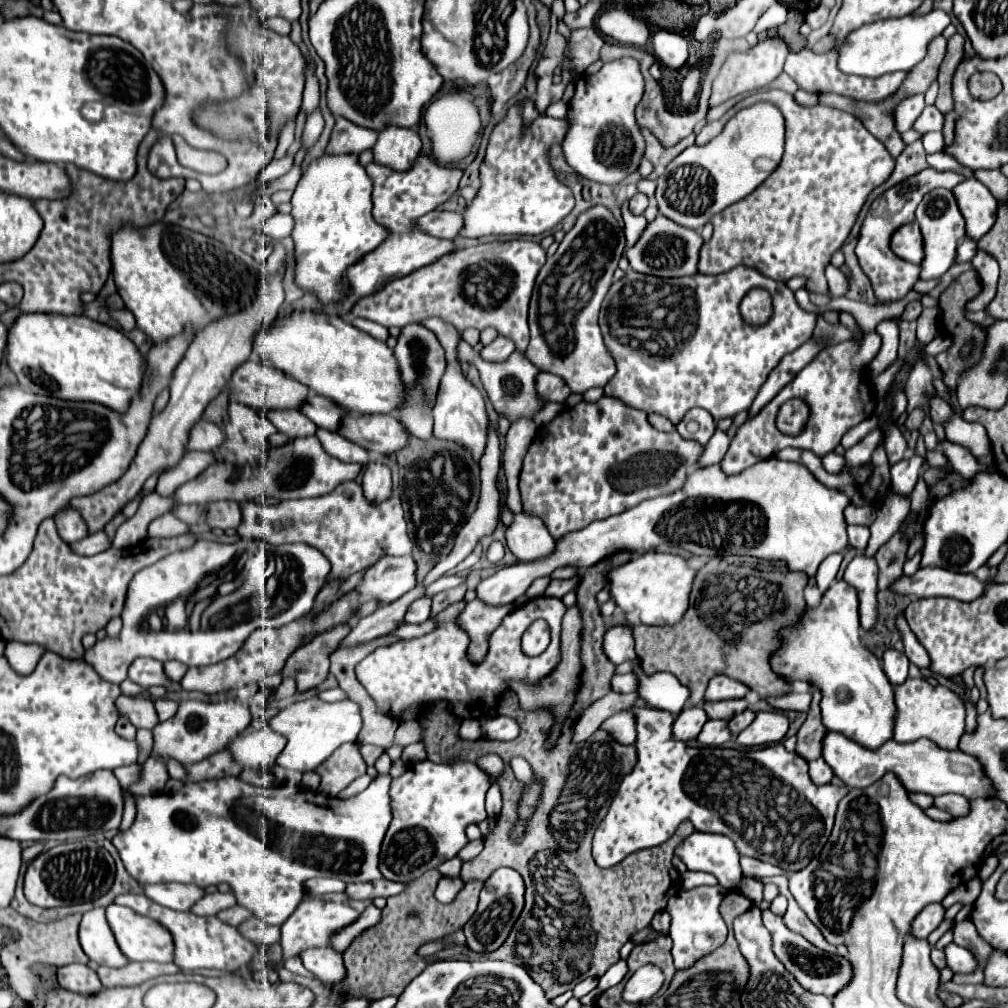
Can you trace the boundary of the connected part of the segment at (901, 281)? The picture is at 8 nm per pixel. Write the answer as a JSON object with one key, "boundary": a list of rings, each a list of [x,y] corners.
{"boundary":[[[926,168],[914,176],[910,176],[908,180],[902,180],[900,184],[896,184],[894,188],[886,190],[882,196],[878,196],[864,222],[860,228],[860,236],[858,236],[858,244],[856,244],[856,256],[860,262],[860,268],[864,270],[864,274],[870,278],[872,288],[876,292],[876,298],[880,302],[890,302],[890,276],[892,276],[892,284],[898,292],[908,292],[912,288],[912,284],[920,278],[920,266],[910,264],[902,258],[898,258],[892,250],[890,250],[890,236],[904,224],[914,222],[914,212],[918,208],[918,204],[922,202],[924,194],[928,194],[934,188],[948,188],[952,190],[956,184],[960,184],[962,180],[966,180],[960,172],[954,170],[934,170],[934,168]]]}

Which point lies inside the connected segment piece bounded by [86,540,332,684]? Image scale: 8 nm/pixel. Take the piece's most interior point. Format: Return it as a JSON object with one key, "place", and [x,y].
{"place":[284,580]}

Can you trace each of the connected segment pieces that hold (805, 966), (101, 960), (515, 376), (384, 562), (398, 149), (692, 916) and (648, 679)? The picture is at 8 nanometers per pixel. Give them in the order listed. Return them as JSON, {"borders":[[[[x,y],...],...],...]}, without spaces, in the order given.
{"borders":[[[[766,910],[766,928],[772,934],[772,950],[774,950],[776,958],[800,982],[800,986],[804,986],[808,992],[824,994],[824,996],[832,998],[840,988],[844,988],[844,984],[848,984],[848,980],[852,976],[852,968],[850,968],[846,958],[840,958],[836,954],[828,954],[828,952],[812,946],[804,936],[786,928],[782,918],[772,914],[770,910]]],[[[94,908],[82,916],[78,938],[86,956],[90,960],[96,960],[100,966],[120,968],[128,964],[128,960],[122,956],[114,940],[114,934],[106,922],[104,908]]],[[[514,352],[506,362],[484,362],[480,356],[474,356],[470,360],[482,378],[482,384],[488,392],[488,398],[494,406],[494,410],[502,416],[506,416],[510,422],[518,420],[518,418],[528,418],[532,420],[536,416],[536,412],[544,406],[544,402],[538,398],[536,392],[536,376],[540,374],[540,370],[522,354],[522,352]]],[[[384,556],[370,568],[358,592],[372,594],[380,604],[390,604],[416,586],[416,562],[412,556]]],[[[386,128],[386,132],[378,136],[372,152],[376,164],[396,172],[406,172],[414,166],[420,148],[422,142],[416,128],[412,128],[412,132],[404,132],[404,128]]],[[[700,886],[692,890],[684,890],[678,896],[670,898],[666,912],[670,914],[670,938],[672,938],[672,956],[674,966],[690,968],[694,960],[700,960],[702,956],[710,954],[718,946],[722,946],[728,935],[728,928],[718,912],[718,906],[722,902],[724,888],[718,886]]],[[[640,666],[632,670],[638,676],[638,696],[650,706],[658,710],[666,710],[670,714],[678,714],[688,702],[688,688],[678,682],[678,678],[670,672],[644,674]]]]}

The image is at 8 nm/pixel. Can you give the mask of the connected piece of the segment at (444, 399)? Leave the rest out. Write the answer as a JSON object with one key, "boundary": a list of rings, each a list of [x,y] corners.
{"boundary":[[[437,317],[424,320],[422,325],[433,331],[440,340],[447,363],[438,388],[436,406],[434,406],[434,436],[442,438],[442,440],[452,440],[452,442],[458,442],[458,444],[464,444],[464,448],[468,448],[472,452],[472,456],[476,456],[480,460],[484,446],[486,446],[488,414],[486,414],[486,404],[484,404],[482,394],[463,376],[458,358],[456,358],[456,346],[461,340],[461,334],[454,330],[454,327],[449,325],[448,322]]]}

